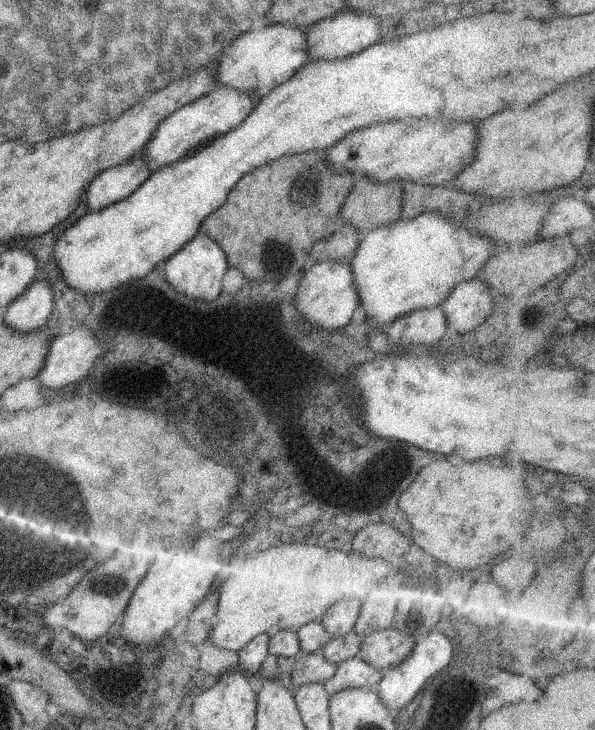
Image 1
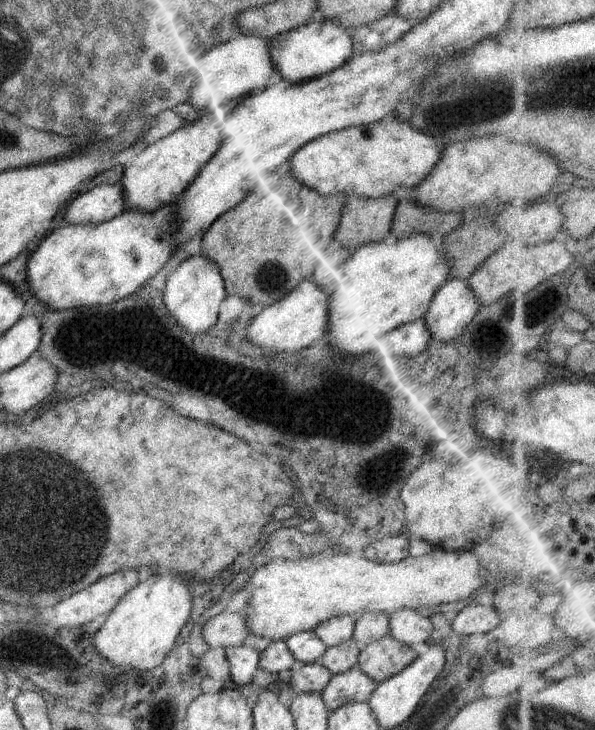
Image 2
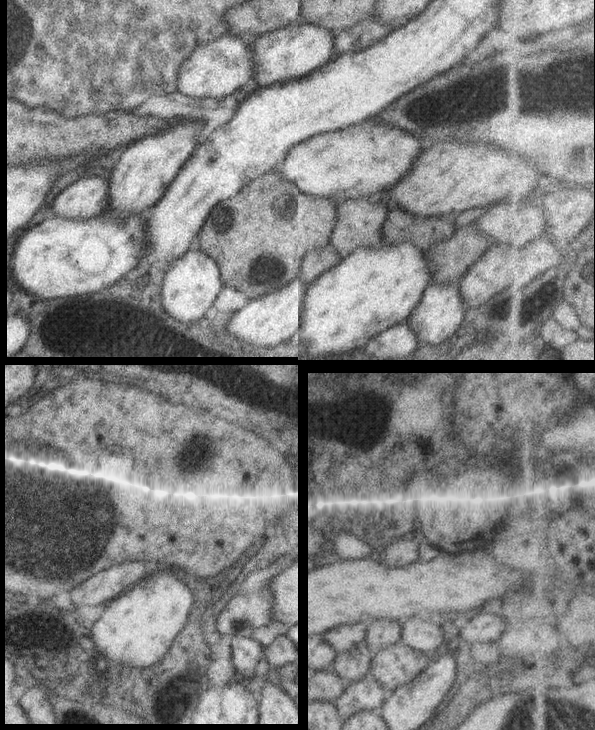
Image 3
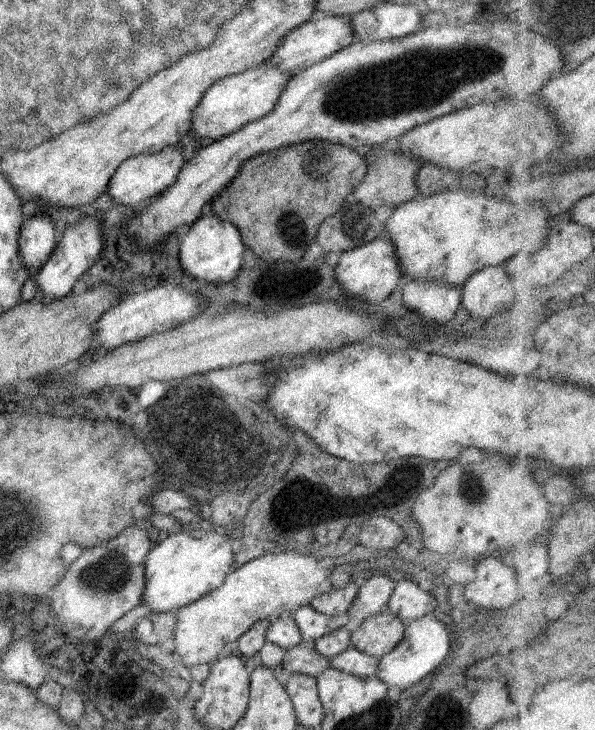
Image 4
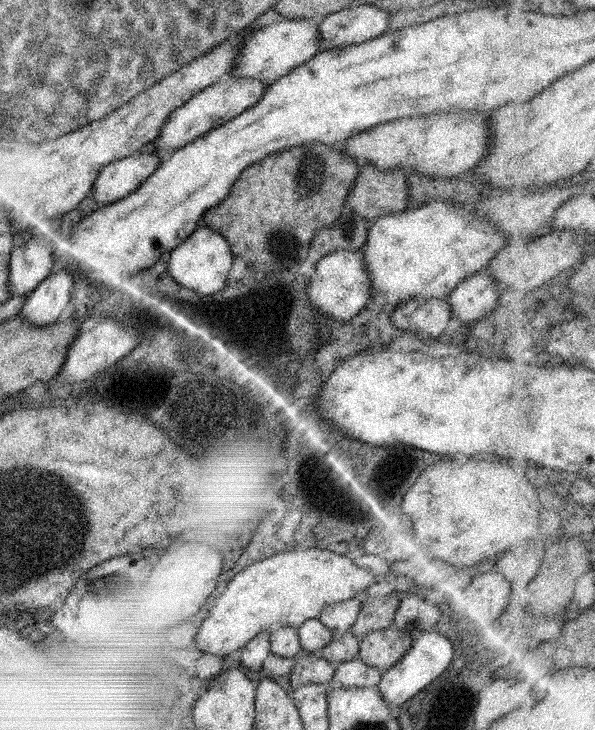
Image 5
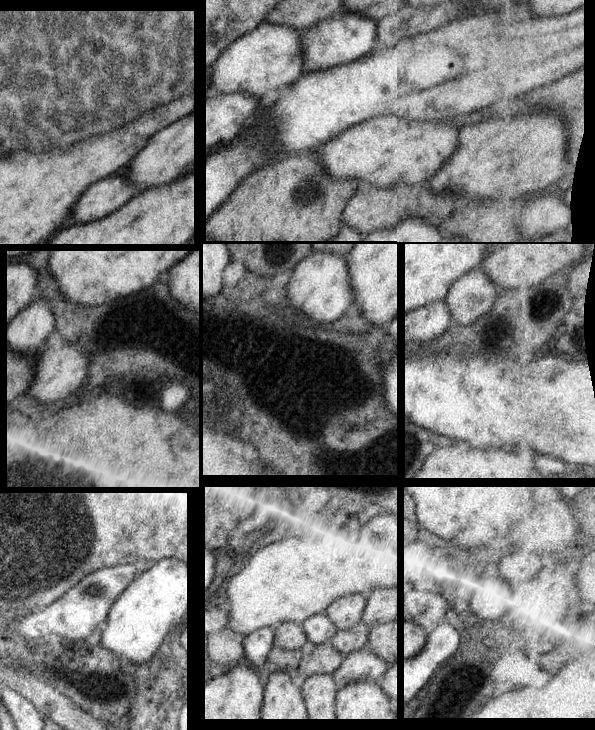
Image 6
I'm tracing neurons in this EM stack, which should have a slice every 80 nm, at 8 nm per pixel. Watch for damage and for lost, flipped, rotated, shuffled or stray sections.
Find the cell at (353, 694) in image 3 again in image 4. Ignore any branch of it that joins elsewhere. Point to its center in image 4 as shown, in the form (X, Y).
(350, 661)

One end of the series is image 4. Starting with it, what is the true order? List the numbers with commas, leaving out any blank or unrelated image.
4, 5, 1, 6, 2, 3

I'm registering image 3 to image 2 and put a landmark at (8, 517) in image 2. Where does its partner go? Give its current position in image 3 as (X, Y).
(16, 506)

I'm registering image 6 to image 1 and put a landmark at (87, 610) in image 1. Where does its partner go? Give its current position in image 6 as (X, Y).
(75, 617)

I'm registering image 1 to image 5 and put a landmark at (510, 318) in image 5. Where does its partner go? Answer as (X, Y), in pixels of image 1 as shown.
(509, 321)

